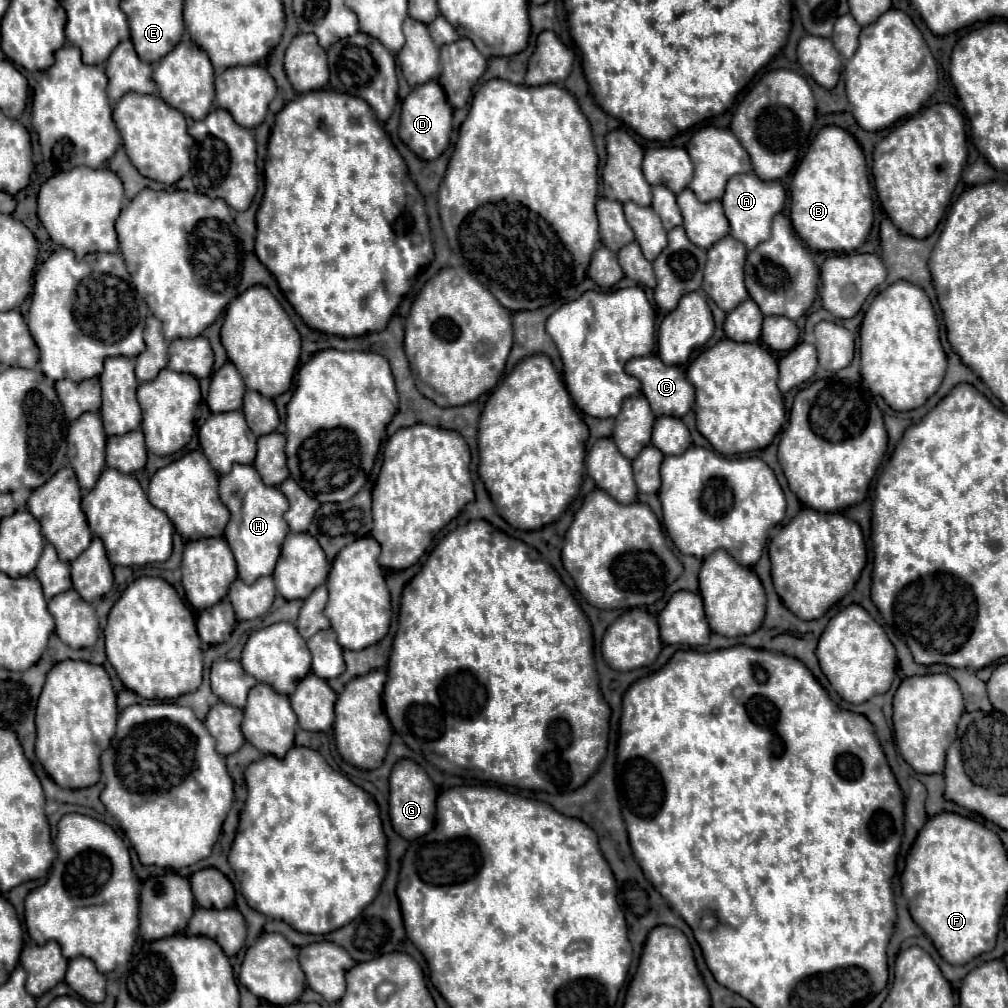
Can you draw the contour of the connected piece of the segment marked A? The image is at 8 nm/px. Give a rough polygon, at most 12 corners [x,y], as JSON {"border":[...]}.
{"border":[[755,174],[727,182],[729,234],[753,250],[783,210],[781,182]]}

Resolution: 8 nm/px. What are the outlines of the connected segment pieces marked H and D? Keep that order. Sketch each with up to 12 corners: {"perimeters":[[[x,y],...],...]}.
{"perimeters":[[[251,464],[219,478],[239,578],[271,576],[287,498]],[[437,80],[403,100],[399,136],[419,158],[449,146],[451,114]]]}

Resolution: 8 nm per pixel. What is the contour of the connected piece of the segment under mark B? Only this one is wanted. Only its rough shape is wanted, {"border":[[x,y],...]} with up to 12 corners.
{"border":[[819,130],[791,186],[811,250],[857,250],[873,226],[865,154]]}

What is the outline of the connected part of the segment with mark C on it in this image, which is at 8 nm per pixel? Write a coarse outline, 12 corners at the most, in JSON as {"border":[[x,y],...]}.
{"border":[[631,358],[655,416],[681,418],[695,402],[683,368]]}

